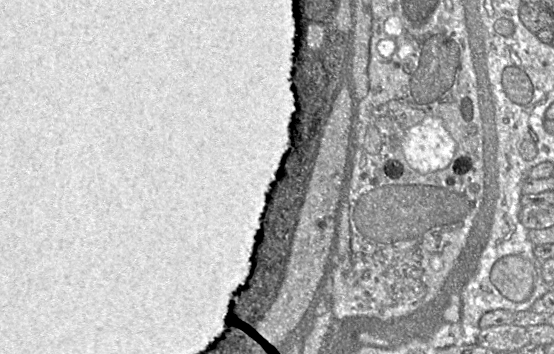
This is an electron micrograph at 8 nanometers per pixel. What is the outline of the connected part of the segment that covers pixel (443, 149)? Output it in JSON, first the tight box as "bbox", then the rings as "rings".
{"bbox":[402,117,456,174],"rings":[[[427,117],[407,130],[402,152],[408,165],[421,174],[442,170],[451,162],[456,143],[440,118]]]}

